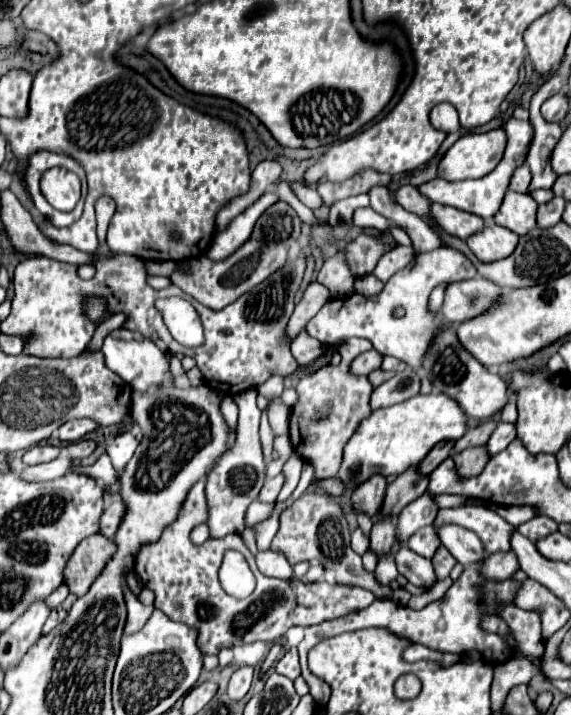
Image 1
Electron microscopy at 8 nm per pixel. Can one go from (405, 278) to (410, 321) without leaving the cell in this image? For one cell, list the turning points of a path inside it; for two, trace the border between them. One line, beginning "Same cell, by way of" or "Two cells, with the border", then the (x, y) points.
Same cell, by way of (412, 300)

